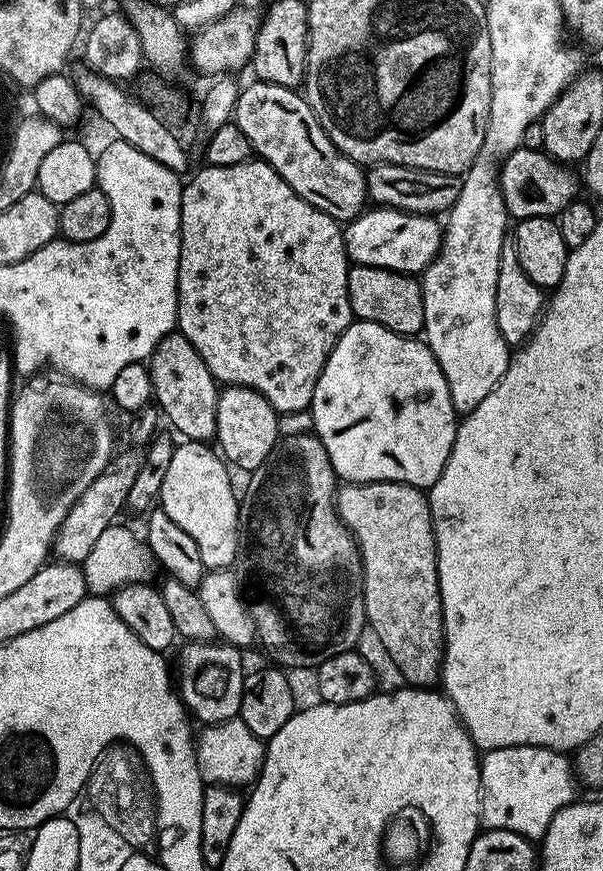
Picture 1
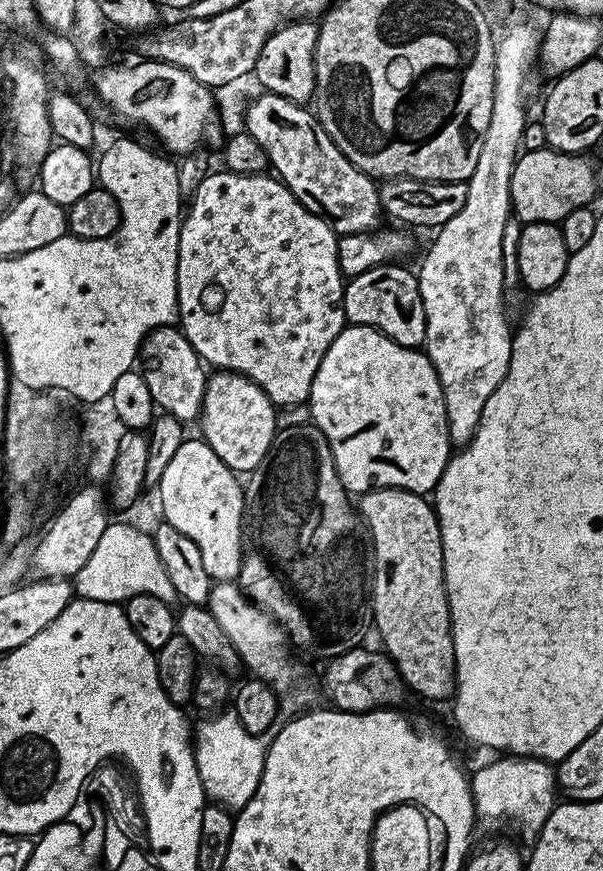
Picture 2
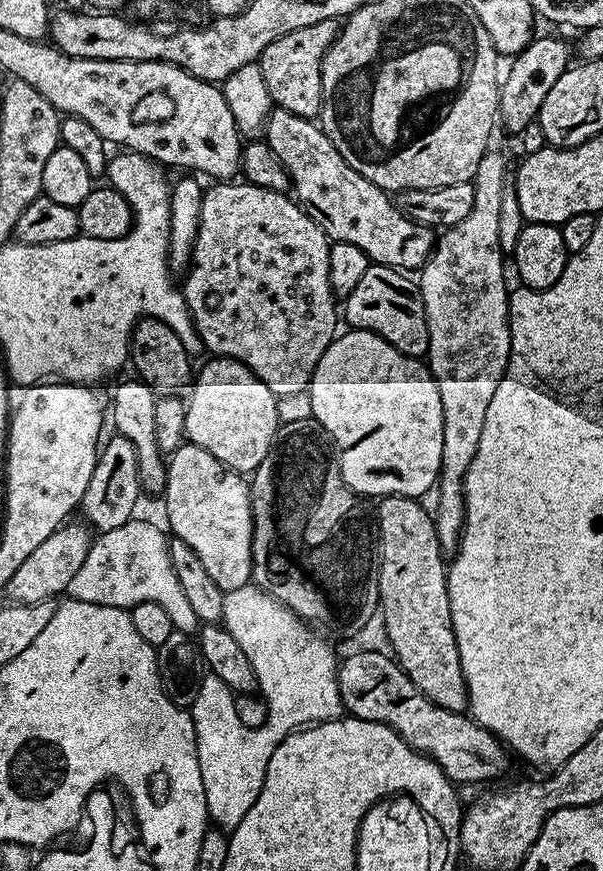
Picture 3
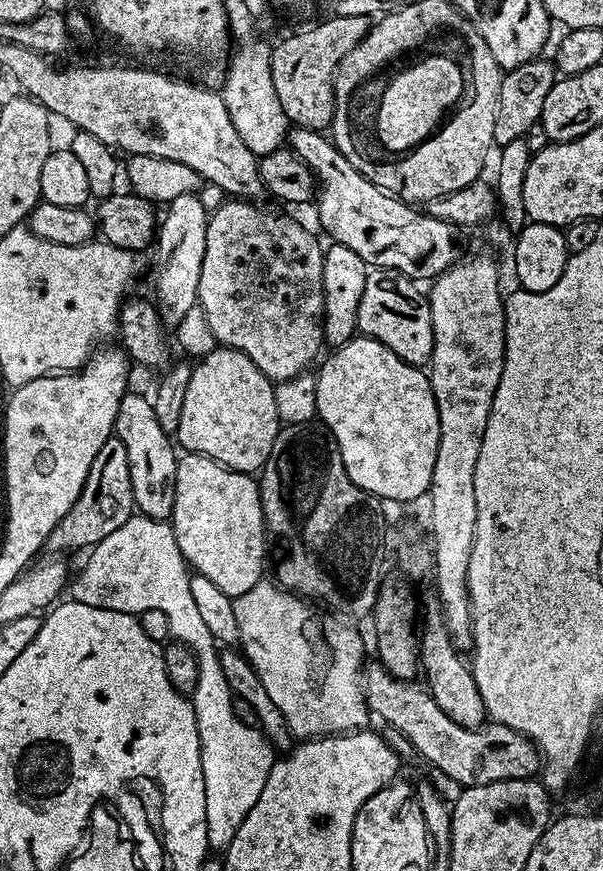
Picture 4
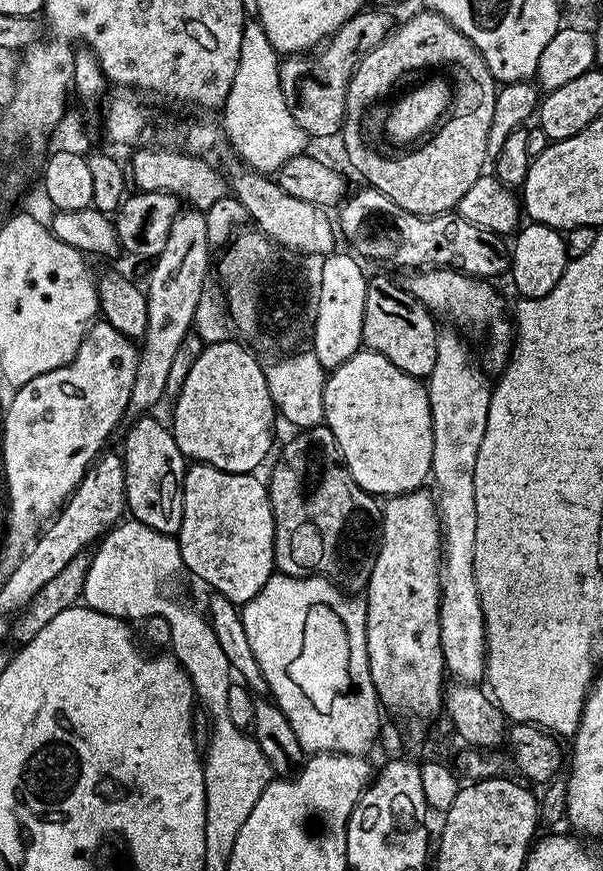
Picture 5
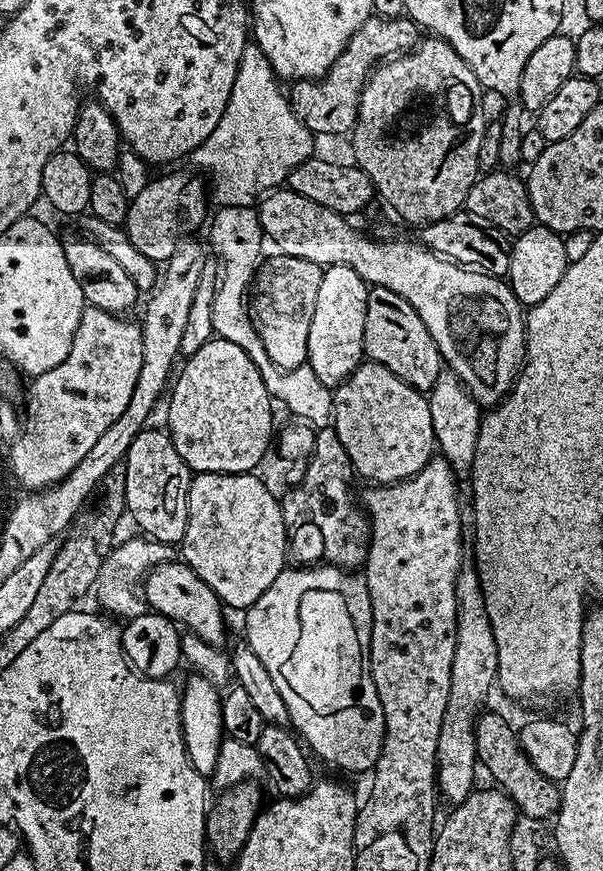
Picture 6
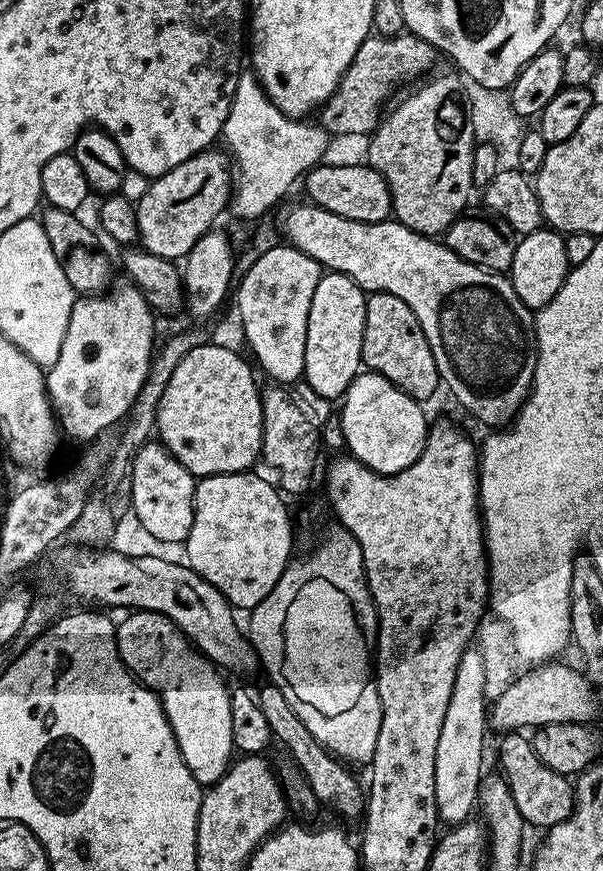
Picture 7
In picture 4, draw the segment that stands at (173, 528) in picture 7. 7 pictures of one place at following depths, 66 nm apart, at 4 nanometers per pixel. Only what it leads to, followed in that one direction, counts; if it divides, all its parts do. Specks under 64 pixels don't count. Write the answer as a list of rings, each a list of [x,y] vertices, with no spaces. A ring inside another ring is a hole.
[[[134,392],[125,393],[119,403],[114,435],[126,446],[126,458],[130,458],[130,490],[134,490],[135,511],[155,520],[171,521],[178,452],[170,436],[158,424],[149,397]]]

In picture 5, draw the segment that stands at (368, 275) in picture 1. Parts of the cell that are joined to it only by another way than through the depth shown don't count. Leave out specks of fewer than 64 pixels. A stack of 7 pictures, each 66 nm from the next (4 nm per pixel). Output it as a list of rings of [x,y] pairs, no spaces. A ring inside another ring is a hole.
[[[372,276],[366,286],[366,310],[362,318],[363,347],[390,358],[398,370],[411,376],[427,378],[434,370],[438,355],[438,329],[433,313],[414,298],[403,283],[395,284],[388,276]]]

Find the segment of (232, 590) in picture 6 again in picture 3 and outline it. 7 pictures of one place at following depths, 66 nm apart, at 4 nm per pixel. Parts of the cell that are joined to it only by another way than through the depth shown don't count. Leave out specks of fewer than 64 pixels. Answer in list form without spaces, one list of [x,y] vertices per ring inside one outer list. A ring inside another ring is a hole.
[[[184,442],[167,457],[168,477],[162,493],[164,508],[168,511],[167,527],[172,527],[171,535],[186,542],[202,566],[206,566],[210,578],[218,582],[223,592],[238,590],[238,586],[249,583],[252,578],[252,490],[249,481],[241,473],[227,468],[214,454]]]

